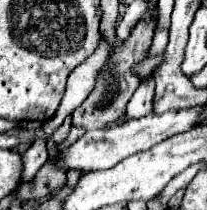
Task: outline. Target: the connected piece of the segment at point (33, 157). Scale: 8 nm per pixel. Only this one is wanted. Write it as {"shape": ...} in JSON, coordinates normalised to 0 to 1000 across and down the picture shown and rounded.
{"shape":[[[169,662],[169,681],[121,719],[121,824],[111,862],[150,862],[150,843],[188,814],[188,795],[237,757],[217,662]]]}

